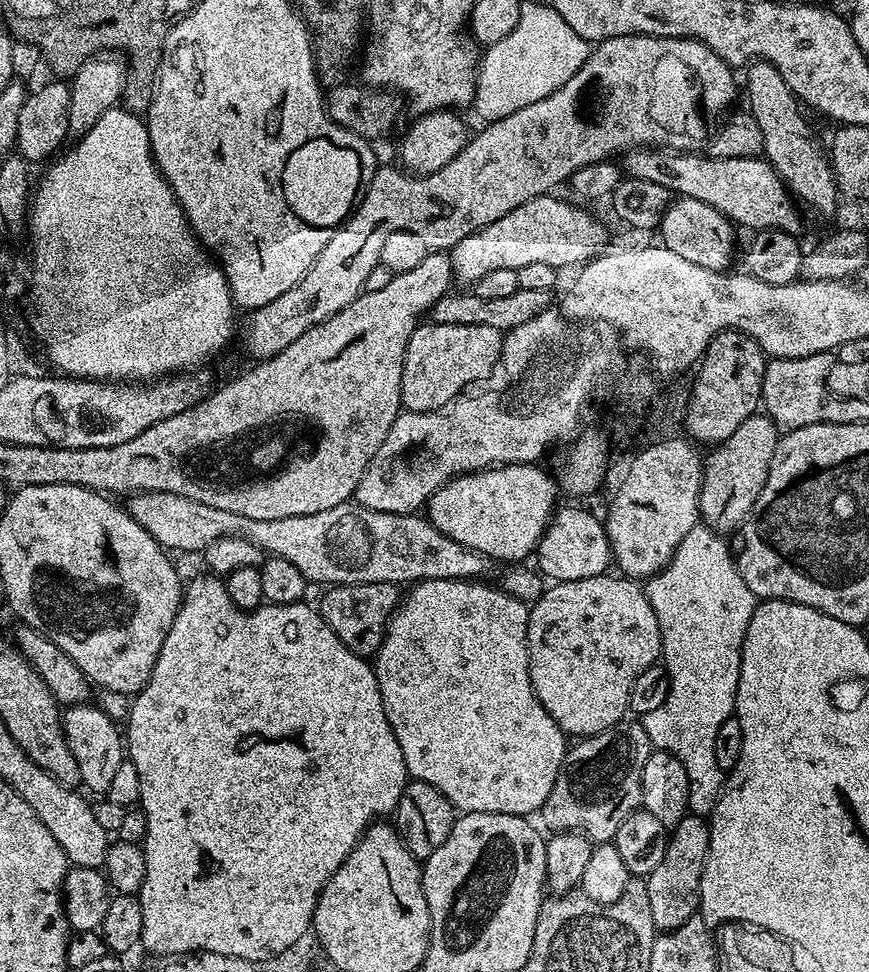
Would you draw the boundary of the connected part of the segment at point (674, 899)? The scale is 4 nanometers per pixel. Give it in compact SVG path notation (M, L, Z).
M689 814L678 822L678 826L671 829L670 839L666 846L666 854L662 854L662 862L658 862L658 867L647 876L648 893L650 894L650 915L654 918L654 926L661 933L673 932L682 922L686 922L690 917L697 915L700 907L700 879L702 870L706 866L708 857L708 847L710 846L709 821L700 814Z

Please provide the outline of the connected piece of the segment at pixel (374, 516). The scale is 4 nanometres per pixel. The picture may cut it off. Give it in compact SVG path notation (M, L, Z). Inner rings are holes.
M137 492L129 495L127 500L126 511L132 515L134 522L138 522L138 526L147 530L165 550L171 550L173 553L196 552L200 554L218 538L240 536L261 548L268 556L277 556L298 566L298 570L302 570L302 574L313 585L390 582L401 586L411 586L417 580L484 578L487 577L484 575L494 568L494 561L490 557L454 542L454 538L446 538L446 534L439 532L432 525L431 520L420 514L410 516L386 514L382 510L370 510L361 504L349 502L334 506L330 510L318 510L318 514L259 520L246 518L242 514L230 514L230 510L214 510L214 506L206 506L206 502L194 502L194 498L182 498L182 494L169 492Z

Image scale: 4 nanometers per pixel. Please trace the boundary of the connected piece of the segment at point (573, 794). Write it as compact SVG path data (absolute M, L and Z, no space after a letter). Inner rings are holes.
M625 718L610 730L577 739L569 747L556 785L550 790L542 817L553 833L579 832L593 845L615 841L618 826L641 807L642 770L654 750L647 727Z

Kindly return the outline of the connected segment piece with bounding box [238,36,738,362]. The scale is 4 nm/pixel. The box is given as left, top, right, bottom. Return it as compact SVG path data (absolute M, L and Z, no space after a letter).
M619 36L599 41L570 82L554 90L554 94L542 98L542 102L534 102L534 106L522 106L522 110L514 110L514 114L506 118L485 123L484 129L477 136L475 133L461 152L442 166L442 170L417 176L399 167L377 167L352 215L336 229L334 238L326 242L322 254L314 258L314 266L310 266L300 281L286 290L286 294L278 294L274 302L251 309L245 320L243 317L238 340L240 336L253 361L268 360L286 350L294 338L302 338L306 330L326 322L326 318L334 318L338 310L346 310L346 306L365 291L370 270L381 267L382 246L386 238L398 230L418 234L430 250L450 250L462 242L462 238L490 226L490 222L498 222L498 218L510 214L510 210L539 196L549 195L560 183L563 185L569 181L580 167L607 161L638 148L670 148L673 152L703 149L706 144L704 112L708 116L716 116L719 112L727 113L733 107L731 104L736 88L738 92L738 80L732 77L732 72L727 62L718 58L718 54L714 54L703 40Z

